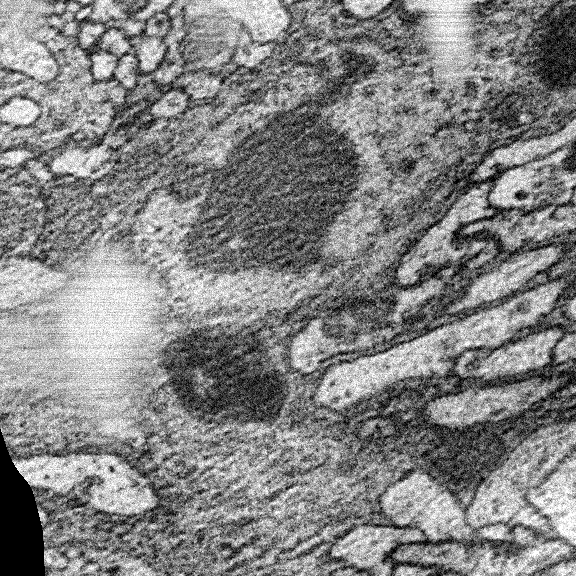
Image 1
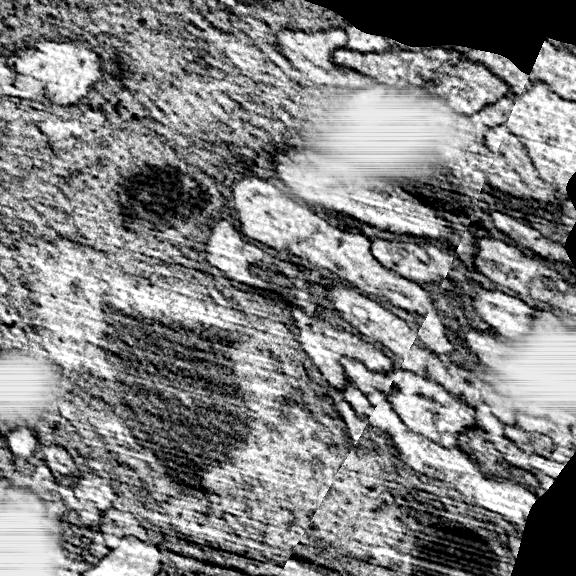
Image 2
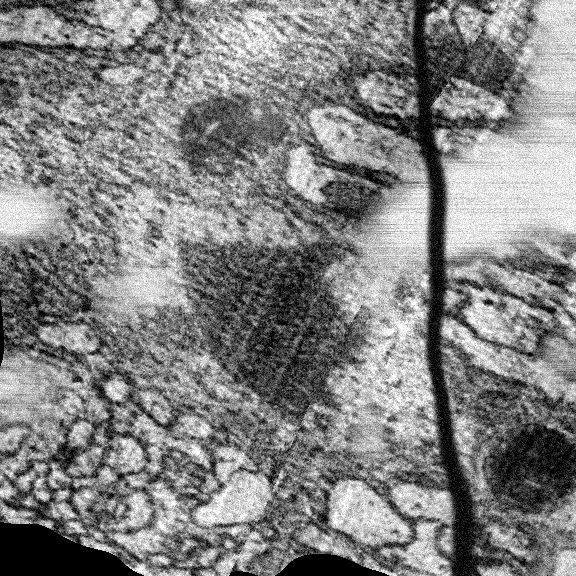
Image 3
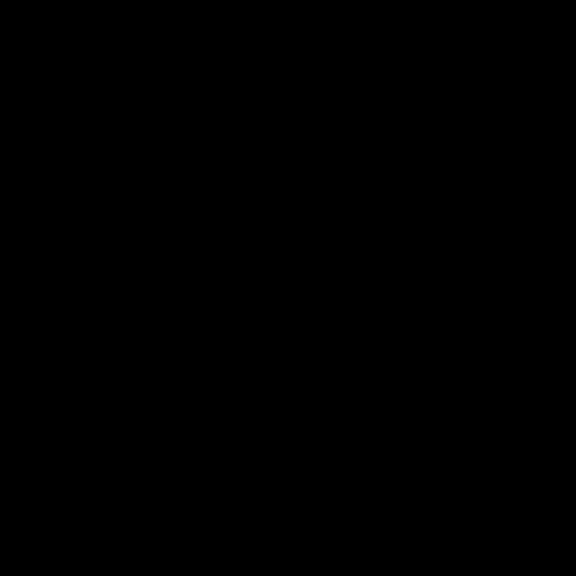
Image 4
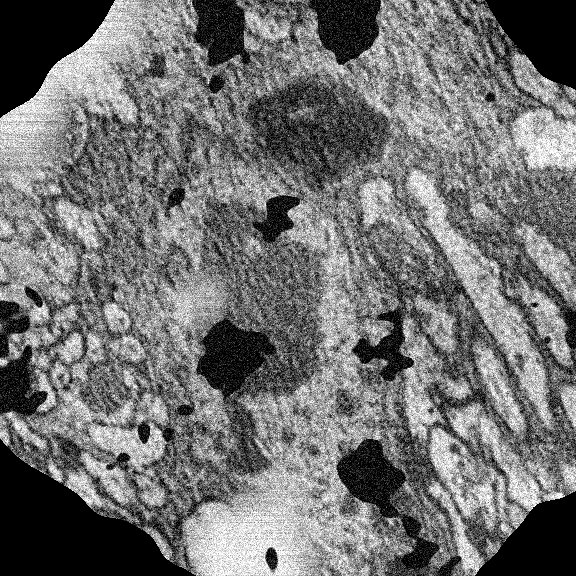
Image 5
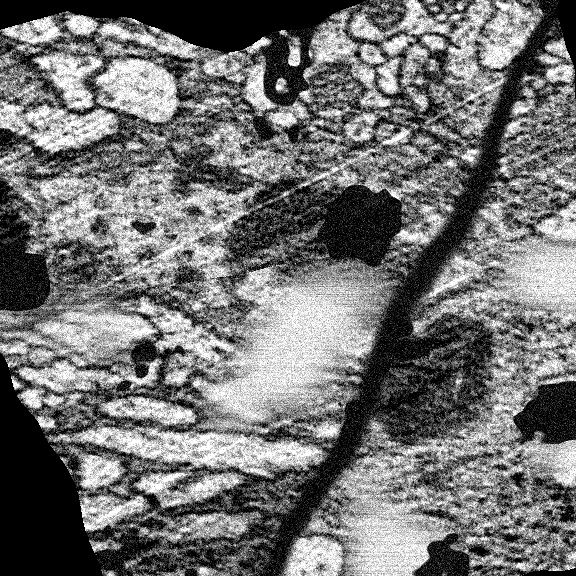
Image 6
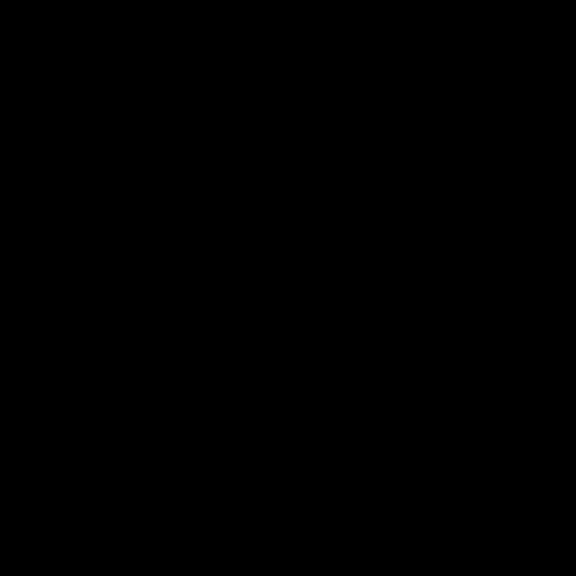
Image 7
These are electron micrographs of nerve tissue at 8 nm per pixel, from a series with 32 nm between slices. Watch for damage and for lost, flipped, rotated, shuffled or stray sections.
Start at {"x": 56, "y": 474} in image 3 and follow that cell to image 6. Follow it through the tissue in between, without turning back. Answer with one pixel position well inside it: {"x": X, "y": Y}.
{"x": 437, "y": 45}

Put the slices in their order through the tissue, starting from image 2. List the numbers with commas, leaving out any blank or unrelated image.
2, 3, 1, 5, 6

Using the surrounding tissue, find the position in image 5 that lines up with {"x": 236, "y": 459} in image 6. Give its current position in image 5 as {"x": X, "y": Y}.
{"x": 498, "y": 297}

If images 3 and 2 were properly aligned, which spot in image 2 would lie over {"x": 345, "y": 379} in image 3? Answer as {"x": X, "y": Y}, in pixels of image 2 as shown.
{"x": 223, "y": 478}

